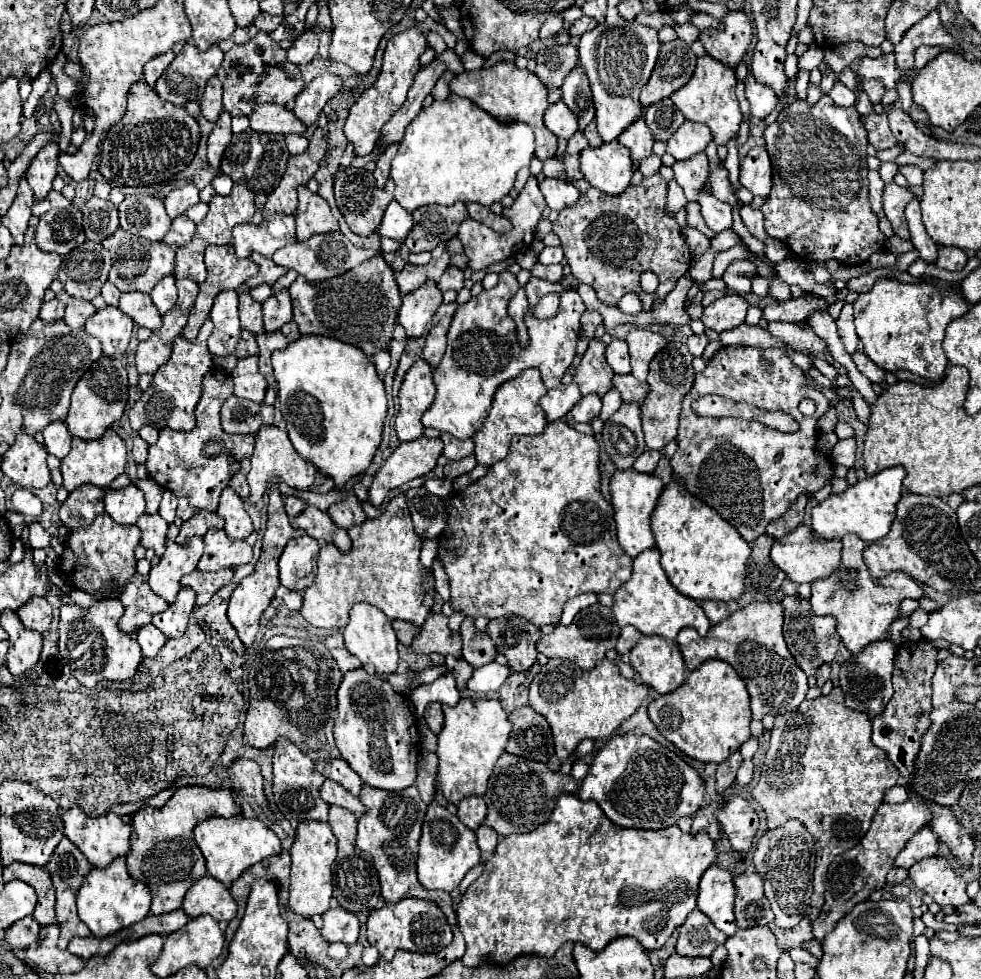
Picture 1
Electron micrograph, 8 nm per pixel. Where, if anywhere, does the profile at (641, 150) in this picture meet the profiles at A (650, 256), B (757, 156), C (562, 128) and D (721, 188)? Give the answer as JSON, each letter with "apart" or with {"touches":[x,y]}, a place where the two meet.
{"A":"apart","B":"apart","C":"apart","D":"apart"}

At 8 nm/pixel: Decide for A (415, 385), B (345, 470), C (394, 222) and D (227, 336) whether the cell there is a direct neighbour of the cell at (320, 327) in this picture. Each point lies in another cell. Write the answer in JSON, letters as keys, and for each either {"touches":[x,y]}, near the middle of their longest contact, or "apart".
{"A":"apart","B":{"touches":[339,340]},"C":"apart","D":"apart"}

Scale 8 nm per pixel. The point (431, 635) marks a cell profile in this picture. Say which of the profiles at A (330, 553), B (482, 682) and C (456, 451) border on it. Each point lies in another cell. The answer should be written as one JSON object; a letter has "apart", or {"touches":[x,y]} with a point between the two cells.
{"A":{"touches":[425,620]},"B":"apart","C":"apart"}

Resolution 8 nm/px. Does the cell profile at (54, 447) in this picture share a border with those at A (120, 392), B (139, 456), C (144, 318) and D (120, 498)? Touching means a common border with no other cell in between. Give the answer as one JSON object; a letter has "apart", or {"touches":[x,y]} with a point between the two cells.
{"A":{"touches":[67,429]},"B":"apart","C":"apart","D":"apart"}

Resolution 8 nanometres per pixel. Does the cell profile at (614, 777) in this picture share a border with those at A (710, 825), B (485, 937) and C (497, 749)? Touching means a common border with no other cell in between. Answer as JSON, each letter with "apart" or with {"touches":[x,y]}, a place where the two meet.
{"A":{"touches":[697,810]},"B":{"touches":[599,808]},"C":"apart"}

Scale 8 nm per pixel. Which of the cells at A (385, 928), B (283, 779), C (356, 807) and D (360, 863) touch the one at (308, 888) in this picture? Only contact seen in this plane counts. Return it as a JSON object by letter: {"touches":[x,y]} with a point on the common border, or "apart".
{"A":"apart","B":{"touches":[313,820]},"C":"apart","D":{"touches":[335,857]}}

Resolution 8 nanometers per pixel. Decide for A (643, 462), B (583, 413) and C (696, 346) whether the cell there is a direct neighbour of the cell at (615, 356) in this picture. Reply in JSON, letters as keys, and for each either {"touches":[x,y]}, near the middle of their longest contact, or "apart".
{"A":"apart","B":"apart","C":"apart"}

